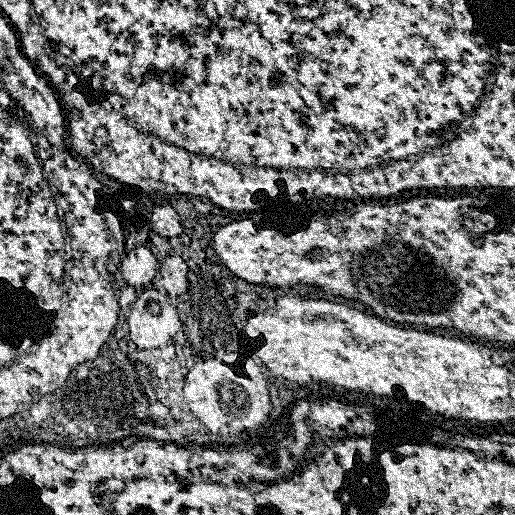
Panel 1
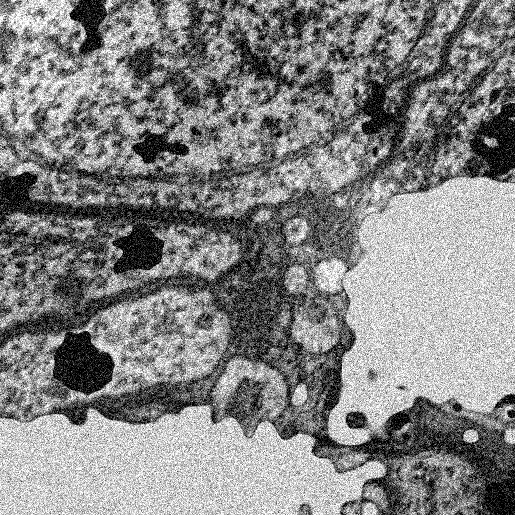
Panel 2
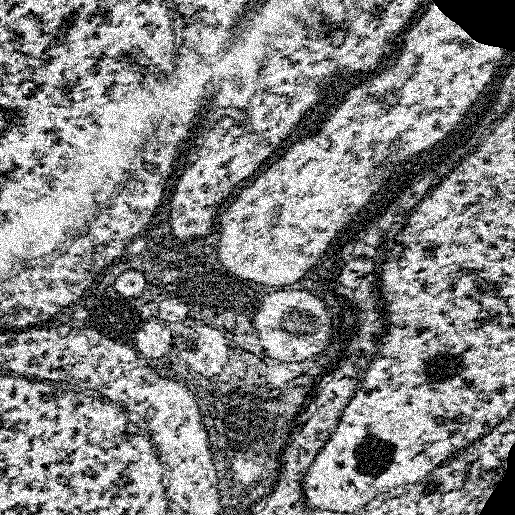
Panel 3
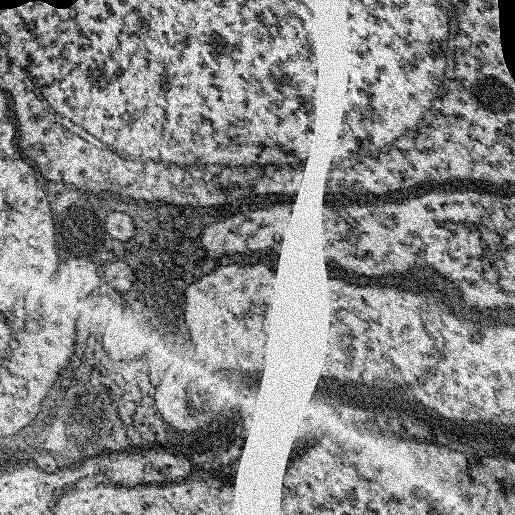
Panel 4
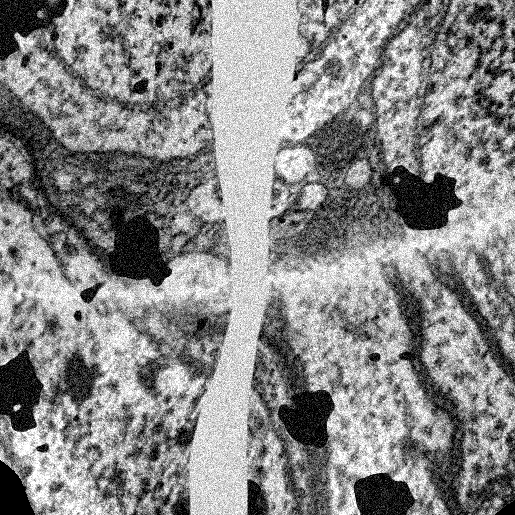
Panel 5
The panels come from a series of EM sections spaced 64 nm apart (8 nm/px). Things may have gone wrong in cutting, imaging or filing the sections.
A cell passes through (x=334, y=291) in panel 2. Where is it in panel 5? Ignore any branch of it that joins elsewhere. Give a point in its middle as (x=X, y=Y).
(x=294, y=163)

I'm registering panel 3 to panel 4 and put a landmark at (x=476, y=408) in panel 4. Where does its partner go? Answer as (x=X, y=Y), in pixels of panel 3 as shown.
(x=452, y=105)

